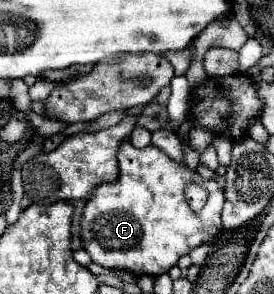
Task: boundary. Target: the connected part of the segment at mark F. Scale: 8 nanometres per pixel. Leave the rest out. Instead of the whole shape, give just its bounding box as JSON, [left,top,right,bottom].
[81,140,225,276]

